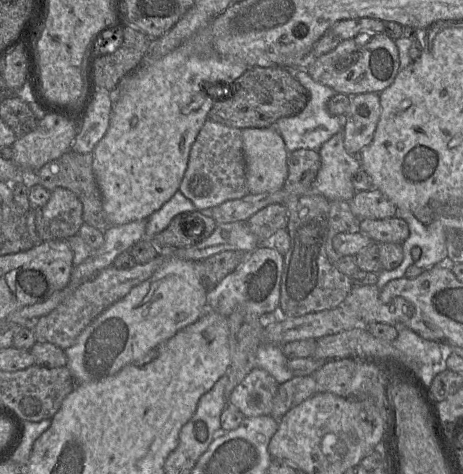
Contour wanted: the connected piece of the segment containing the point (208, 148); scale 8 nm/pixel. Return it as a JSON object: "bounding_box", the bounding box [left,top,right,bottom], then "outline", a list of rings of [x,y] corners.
{"bounding_box":[179,119,248,211],"outline":[[[207,119],[191,146],[187,169],[179,191],[198,211],[210,211],[226,201],[248,195],[242,129]]]}

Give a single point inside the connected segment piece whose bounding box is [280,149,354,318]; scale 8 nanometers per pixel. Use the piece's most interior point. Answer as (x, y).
(310, 283)

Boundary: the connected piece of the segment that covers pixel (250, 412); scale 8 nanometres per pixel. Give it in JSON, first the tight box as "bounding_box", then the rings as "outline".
{"bounding_box":[229,367,279,417],"outline":[[[255,367],[231,392],[229,403],[236,406],[245,417],[270,415],[273,407],[273,399],[278,390],[279,383],[267,371]]]}

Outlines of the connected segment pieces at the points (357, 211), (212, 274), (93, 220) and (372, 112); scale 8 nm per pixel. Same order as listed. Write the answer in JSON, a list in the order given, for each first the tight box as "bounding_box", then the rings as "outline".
[{"bounding_box":[350,189,397,220],"outline":[[[378,189],[356,192],[350,201],[353,214],[360,220],[395,217],[397,207]]]},{"bounding_box":[196,251,246,291],"outline":[[[224,251],[196,262],[197,276],[207,291],[213,290],[227,275],[244,263],[246,254],[242,251]]]},{"bounding_box":[37,150,109,232],"outline":[[[69,150],[45,164],[37,172],[38,182],[50,192],[57,187],[62,187],[75,193],[83,205],[84,223],[104,232],[108,229],[109,223],[103,210],[102,196],[93,174],[92,162],[93,152],[80,154]]]},{"bounding_box":[343,93,380,156],"outline":[[[362,93],[352,97],[343,129],[344,145],[348,153],[358,156],[372,142],[380,114],[379,93]]]}]

